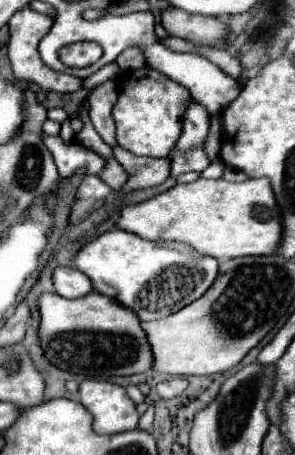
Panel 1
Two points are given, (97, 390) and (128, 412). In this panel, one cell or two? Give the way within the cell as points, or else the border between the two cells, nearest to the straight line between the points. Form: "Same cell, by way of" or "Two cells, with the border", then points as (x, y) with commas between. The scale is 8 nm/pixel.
Same cell, by way of (104, 396)

